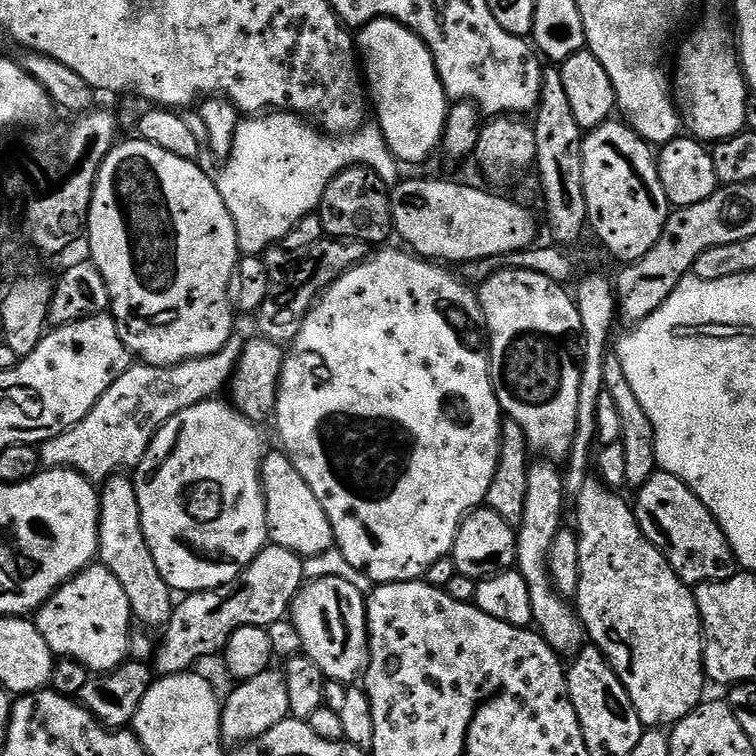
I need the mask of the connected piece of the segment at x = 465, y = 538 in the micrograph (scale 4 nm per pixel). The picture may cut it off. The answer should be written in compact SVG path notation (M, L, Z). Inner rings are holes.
M487 506L472 509L460 523L456 541L452 547L450 557L456 564L457 574L452 577L446 590L454 602L473 603L476 599L477 582L486 576L493 576L499 572L507 572L516 563L516 528L494 514ZM473 576L473 580L470 577Z

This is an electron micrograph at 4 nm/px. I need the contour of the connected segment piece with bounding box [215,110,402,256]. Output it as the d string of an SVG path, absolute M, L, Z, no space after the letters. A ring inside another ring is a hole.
M283 110L252 114L241 119L234 134L232 152L228 159L223 161L221 168L224 169L221 170L220 176L215 177L216 189L222 194L222 202L226 202L226 210L230 210L230 218L234 218L238 246L244 256L261 255L283 242L286 234L290 234L290 230L294 230L294 226L298 226L302 218L313 215L319 209L322 194L326 194L330 182L338 174L342 174L342 170L369 168L389 186L399 184L402 179L401 161L396 159L382 130L375 123L365 123L363 128L350 132L347 136L334 136L313 126L296 113Z

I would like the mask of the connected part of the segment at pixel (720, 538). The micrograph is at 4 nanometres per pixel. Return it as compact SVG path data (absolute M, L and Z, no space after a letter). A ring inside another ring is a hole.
M656 471L645 484L635 489L634 496L636 496L636 500L634 499L636 521L642 534L664 555L674 574L678 574L678 578L684 584L695 586L737 575L736 556L732 552L726 534L718 526L714 514L710 514L707 506L682 481L674 478L674 474Z

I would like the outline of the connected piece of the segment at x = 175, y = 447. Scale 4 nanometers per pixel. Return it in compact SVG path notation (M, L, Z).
M203 400L168 419L151 440L134 472L143 534L158 572L176 594L201 592L234 582L269 543L264 487L260 481L262 451L260 432L256 429L259 427L231 403L222 401Z

